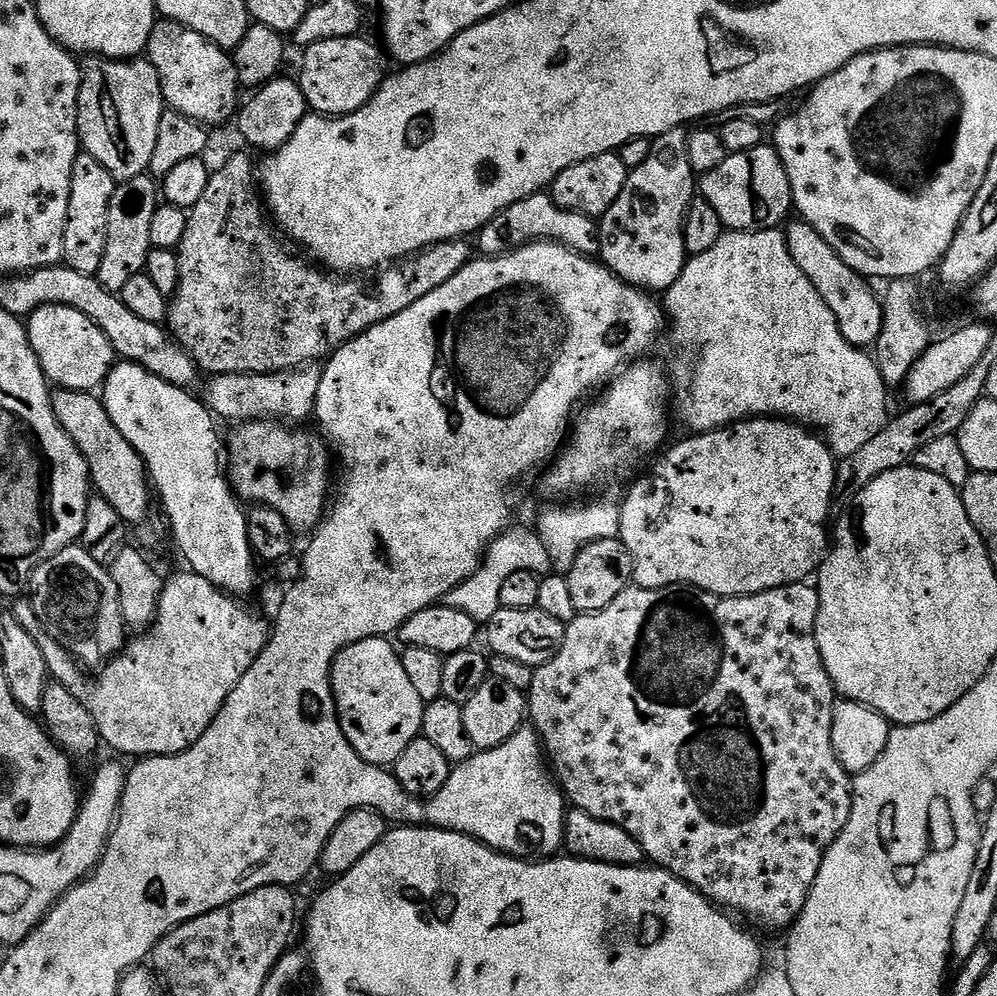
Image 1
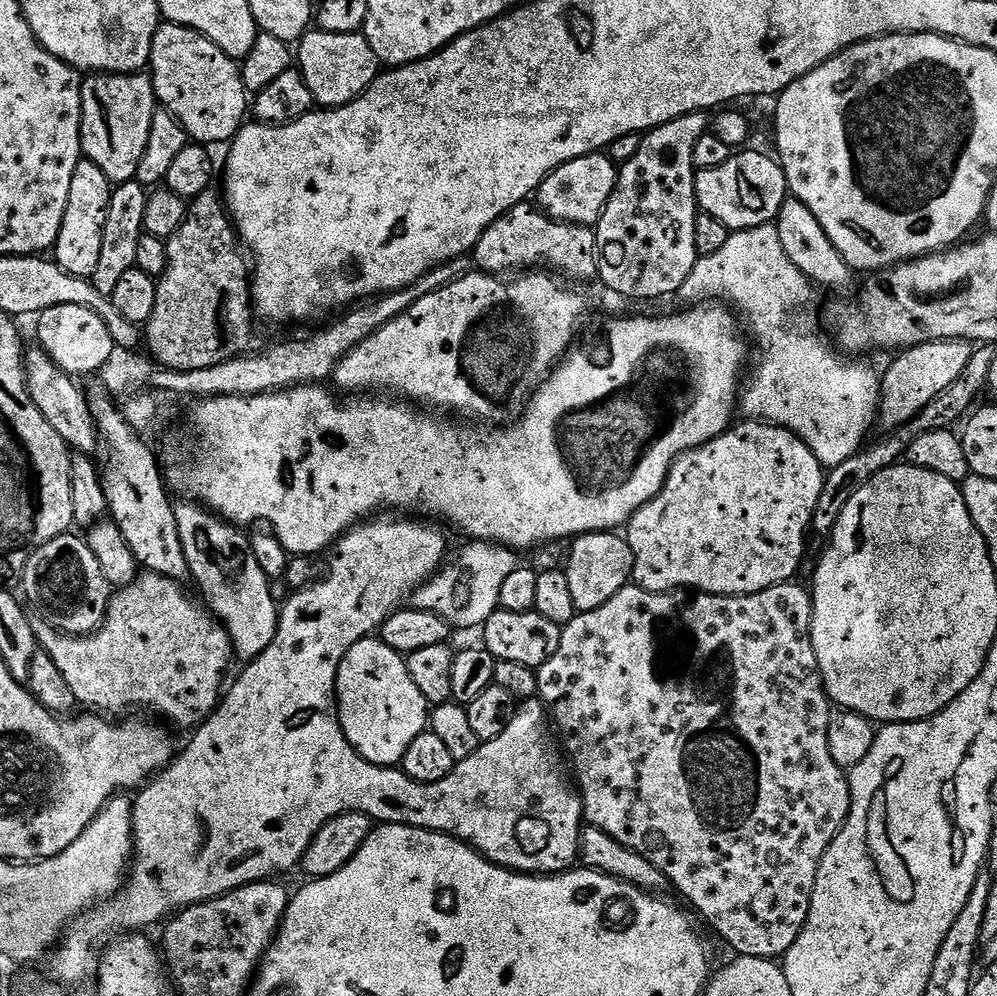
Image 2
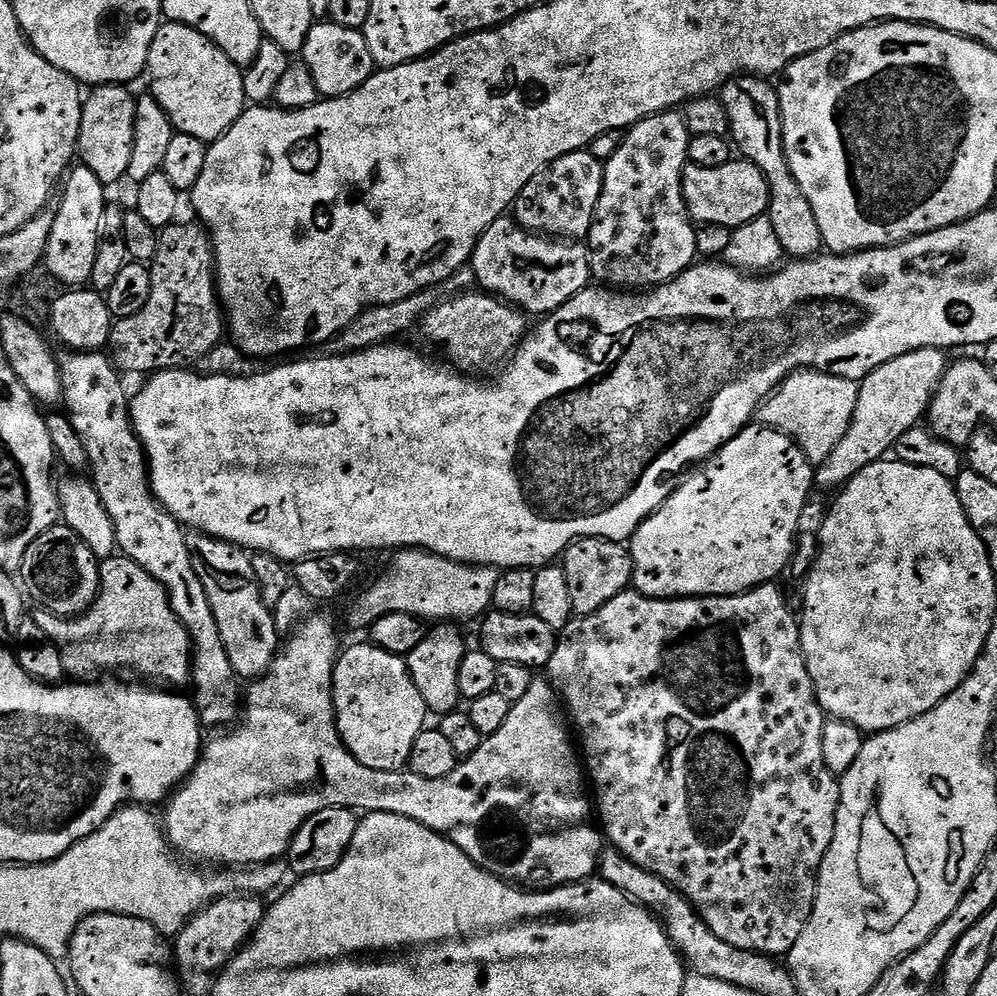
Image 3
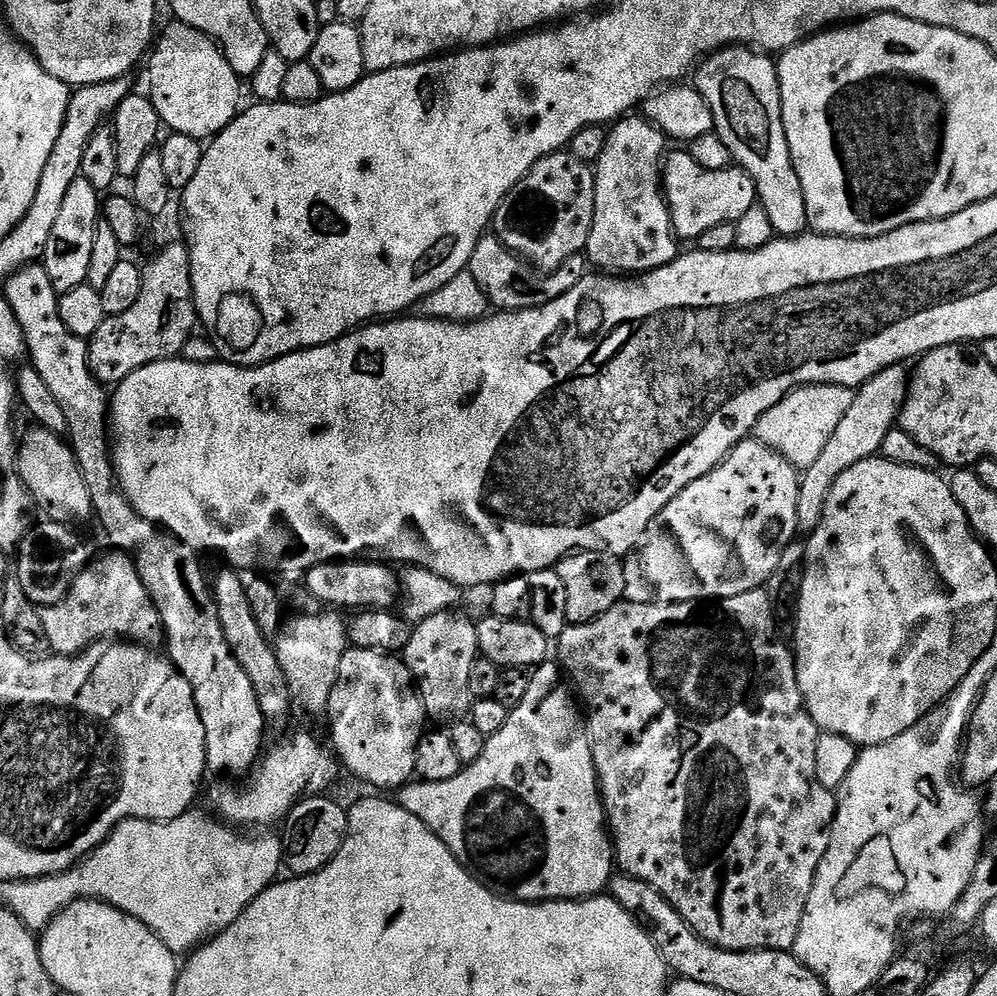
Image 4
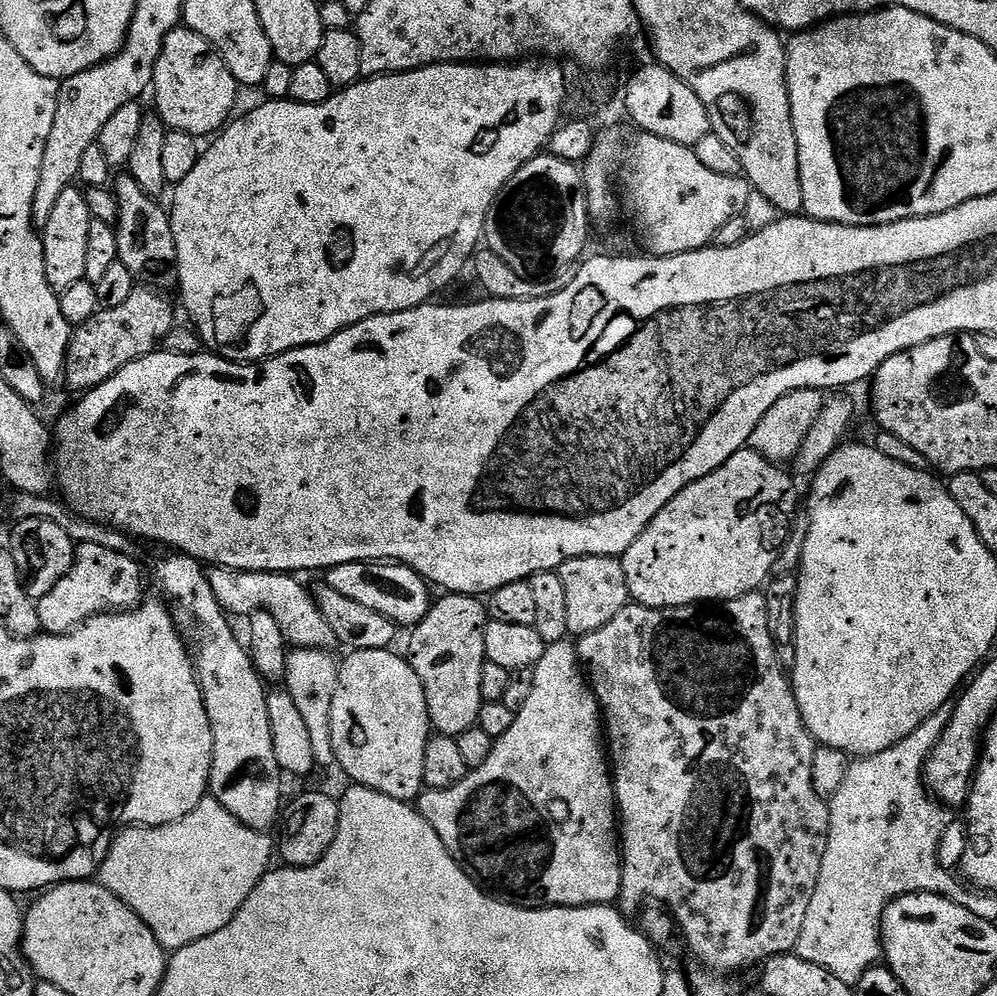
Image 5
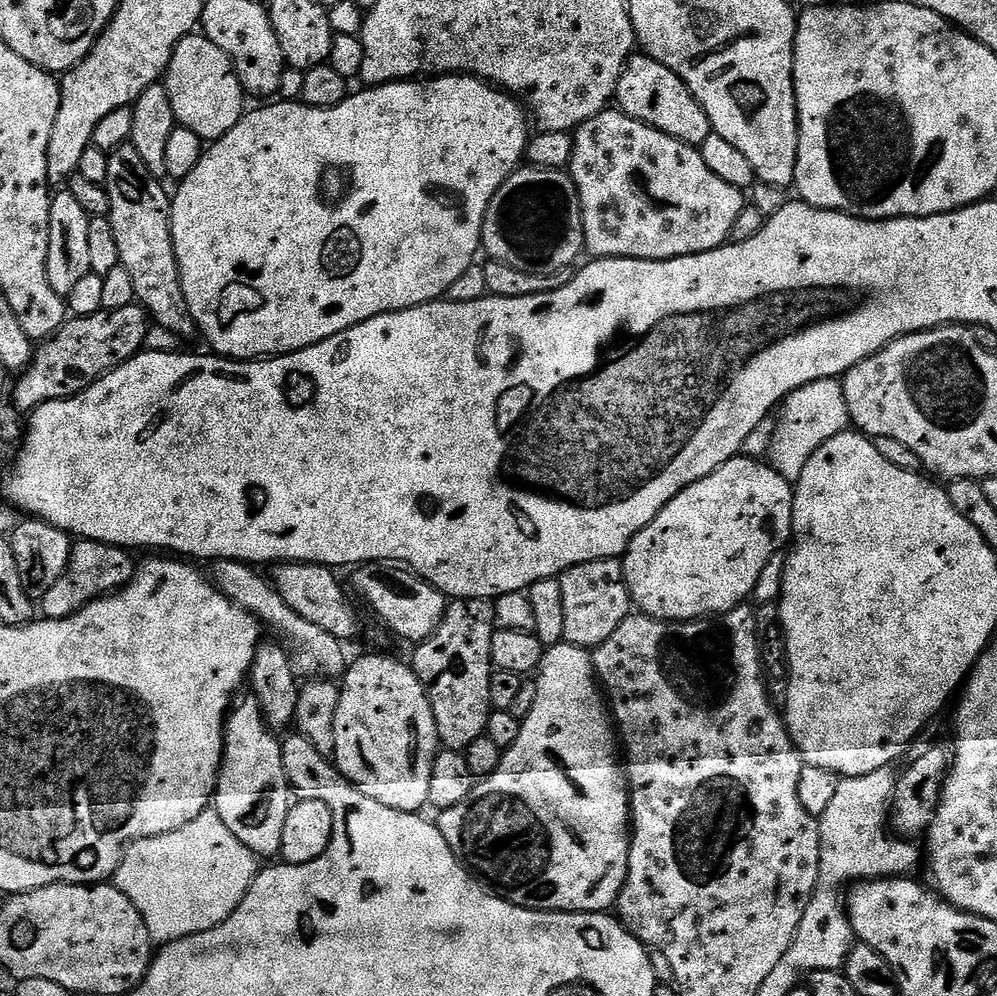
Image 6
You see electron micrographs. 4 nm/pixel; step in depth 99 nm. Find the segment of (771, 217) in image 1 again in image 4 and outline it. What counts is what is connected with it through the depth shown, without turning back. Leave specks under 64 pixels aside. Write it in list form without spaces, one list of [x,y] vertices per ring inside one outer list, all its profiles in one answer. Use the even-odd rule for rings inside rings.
[[[687,150],[667,157],[663,165],[663,191],[672,214],[675,235],[681,241],[699,241],[706,230],[719,224],[735,224],[746,210],[757,207],[756,187],[743,168],[733,166],[726,170],[702,170]]]

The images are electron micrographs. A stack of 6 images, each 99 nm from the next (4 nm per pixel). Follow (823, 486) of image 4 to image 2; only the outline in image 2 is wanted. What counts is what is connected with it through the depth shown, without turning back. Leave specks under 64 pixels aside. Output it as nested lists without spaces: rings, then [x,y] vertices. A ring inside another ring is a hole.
[[[935,340],[929,344],[915,344],[912,348],[905,348],[899,353],[900,356],[885,372],[882,372],[880,381],[880,410],[878,413],[879,423],[885,424],[888,430],[900,430],[900,427],[911,425],[916,417],[934,398],[942,394],[957,378],[966,370],[966,366],[972,361],[973,345],[966,340]]]

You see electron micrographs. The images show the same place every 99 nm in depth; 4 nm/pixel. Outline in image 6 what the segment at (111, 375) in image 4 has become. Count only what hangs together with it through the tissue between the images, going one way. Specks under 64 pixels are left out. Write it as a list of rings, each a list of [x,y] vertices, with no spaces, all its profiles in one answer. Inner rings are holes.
[[[135,302],[130,306],[122,306],[122,310],[101,310],[89,316],[72,316],[65,319],[64,325],[33,351],[30,366],[19,373],[17,380],[20,381],[17,384],[15,381],[10,392],[15,411],[20,414],[30,414],[46,402],[69,400],[71,396],[78,396],[81,392],[85,392],[94,381],[105,376],[113,368],[122,366],[141,352],[149,327],[148,313]]]

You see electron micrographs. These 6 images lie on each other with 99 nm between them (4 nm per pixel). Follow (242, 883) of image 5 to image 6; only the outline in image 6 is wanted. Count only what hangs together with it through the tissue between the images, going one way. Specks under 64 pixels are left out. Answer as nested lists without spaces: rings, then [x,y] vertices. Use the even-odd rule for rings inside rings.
[[[206,810],[178,830],[129,844],[114,883],[142,914],[153,941],[163,946],[226,922],[246,898],[257,871],[257,856],[230,834],[215,810]]]

